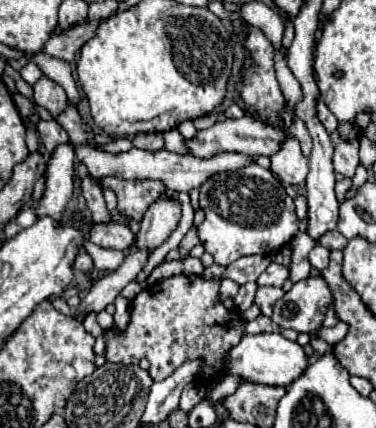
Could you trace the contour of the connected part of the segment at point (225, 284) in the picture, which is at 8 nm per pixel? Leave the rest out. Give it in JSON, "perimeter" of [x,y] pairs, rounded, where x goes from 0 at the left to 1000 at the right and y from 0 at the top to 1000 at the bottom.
{"perimeter":[[[593,652],[593,657],[588,657],[588,680],[582,680],[588,689],[582,689],[582,694],[588,694],[593,703],[598,703],[604,694],[625,694],[625,689],[636,685],[636,671],[641,671],[636,661],[625,661],[625,657],[614,657],[614,652]]]}

